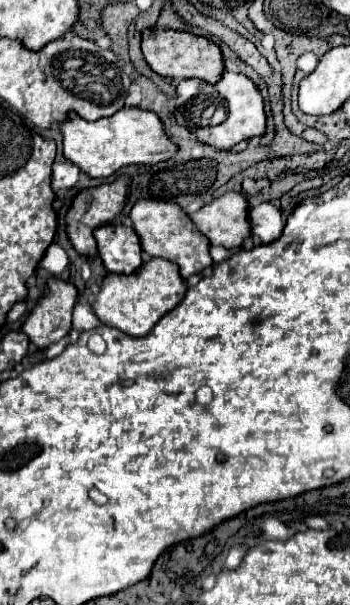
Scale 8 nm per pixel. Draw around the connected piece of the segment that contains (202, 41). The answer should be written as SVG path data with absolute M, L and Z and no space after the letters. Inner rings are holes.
M159 28L145 30L141 50L143 50L143 56L145 56L147 64L151 66L151 70L161 76L167 76L167 78L175 78L175 80L199 78L209 84L215 84L221 80L221 74L225 72L221 48L215 42L211 42L209 38L195 36L191 32L159 30Z

